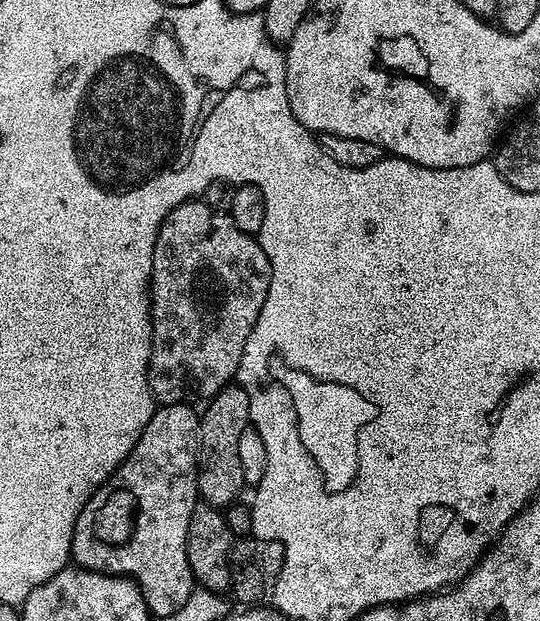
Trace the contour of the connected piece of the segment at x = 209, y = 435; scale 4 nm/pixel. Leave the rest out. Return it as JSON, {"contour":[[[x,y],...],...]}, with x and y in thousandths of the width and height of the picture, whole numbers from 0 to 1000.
{"contour":[[[441,617],[422,618],[381,647],[383,660],[374,660],[369,675],[369,709],[365,712],[365,794],[378,808],[400,816],[428,813],[454,787],[446,765],[446,739],[439,733],[439,718],[446,709],[446,694],[461,688],[465,670],[461,655],[465,641]]]}

